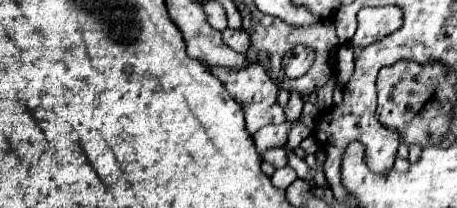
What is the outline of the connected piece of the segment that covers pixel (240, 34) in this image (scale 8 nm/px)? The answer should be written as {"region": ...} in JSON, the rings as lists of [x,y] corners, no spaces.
{"region":[[[226,28],[224,30],[224,42],[232,48],[232,50],[236,50],[236,52],[240,52],[240,54],[244,54],[244,52],[248,52],[248,48],[252,46],[252,42],[250,42],[250,34],[246,34],[246,30],[232,30],[232,28]]]}

